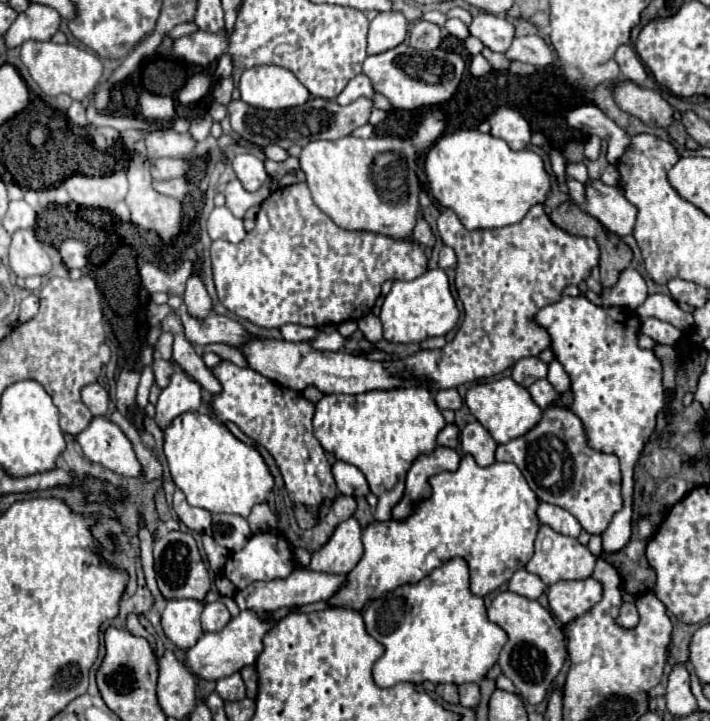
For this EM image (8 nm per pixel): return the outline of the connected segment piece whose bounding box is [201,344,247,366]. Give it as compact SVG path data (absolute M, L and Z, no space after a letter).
M207 344L207 346L201 348L201 350L203 350L203 352L215 352L215 354L221 356L223 360L229 360L229 362L233 362L233 364L237 364L237 366L247 366L243 354L241 354L237 348L233 348L233 346L227 346L227 344Z

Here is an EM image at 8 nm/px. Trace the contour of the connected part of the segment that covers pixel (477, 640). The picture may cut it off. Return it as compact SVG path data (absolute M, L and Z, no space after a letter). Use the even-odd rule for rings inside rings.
M453 558L447 564L435 568L417 584L405 584L387 592L385 596L371 600L361 610L367 634L383 644L385 654L373 666L373 680L379 688L391 688L399 682L435 682L435 684L465 684L481 682L489 668L497 662L507 634L487 620L483 598L469 592L469 572L463 558Z

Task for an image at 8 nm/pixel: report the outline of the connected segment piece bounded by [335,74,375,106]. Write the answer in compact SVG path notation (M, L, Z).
M359 74L359 76L355 76L353 80L349 80L349 84L347 84L347 86L345 86L345 90L335 98L335 102L337 102L337 104L341 104L341 106L347 106L347 104L351 104L353 100L357 100L359 96L371 98L373 94L375 94L375 92L373 92L371 82L367 80L367 76Z

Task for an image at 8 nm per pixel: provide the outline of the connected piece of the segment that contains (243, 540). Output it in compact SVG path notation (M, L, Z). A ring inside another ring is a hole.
M213 514L213 526L211 526L211 536L217 544L237 552L247 544L251 538L251 528L243 516L235 514Z

